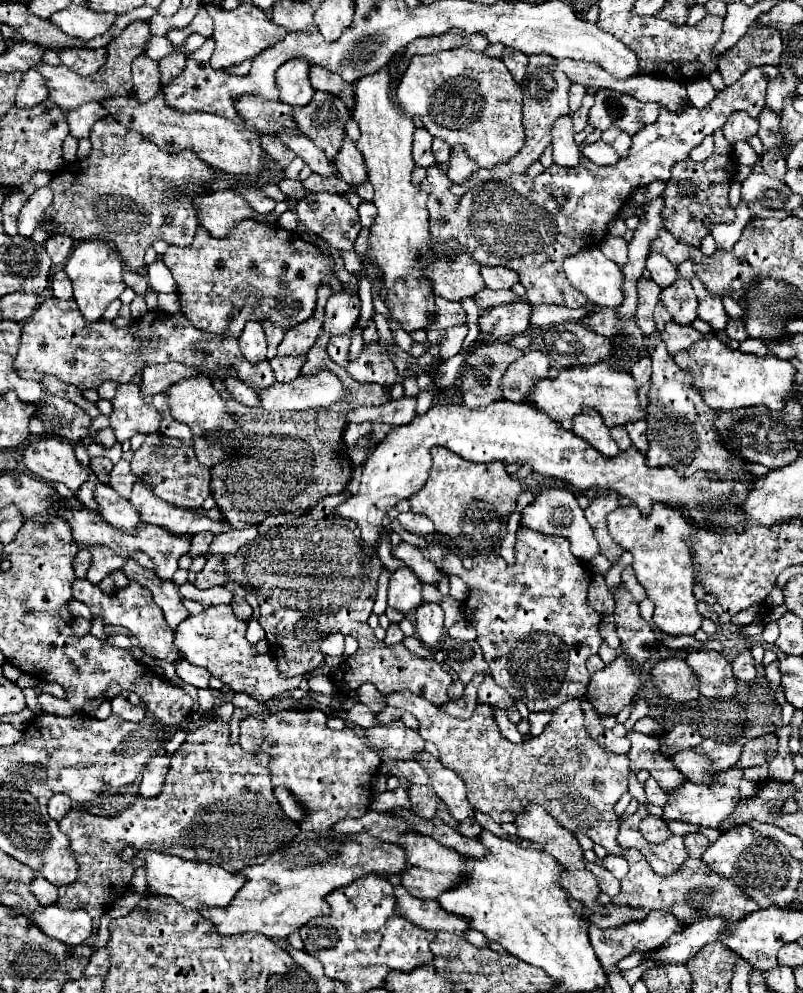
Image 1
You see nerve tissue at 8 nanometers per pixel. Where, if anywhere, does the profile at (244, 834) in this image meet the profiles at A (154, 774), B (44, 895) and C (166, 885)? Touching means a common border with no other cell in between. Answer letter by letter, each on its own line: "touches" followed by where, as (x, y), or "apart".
A: touches (163, 781)
B: touches (57, 895)
C: touches (189, 859)

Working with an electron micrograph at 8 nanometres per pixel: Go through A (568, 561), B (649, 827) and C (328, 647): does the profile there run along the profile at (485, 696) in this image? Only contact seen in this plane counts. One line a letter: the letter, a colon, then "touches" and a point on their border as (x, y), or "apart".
A: touches (502, 688)
B: apart
C: apart

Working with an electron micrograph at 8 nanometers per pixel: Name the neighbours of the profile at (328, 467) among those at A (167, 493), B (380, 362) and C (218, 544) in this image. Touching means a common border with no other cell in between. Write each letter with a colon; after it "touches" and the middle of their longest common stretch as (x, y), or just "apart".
A: touches (210, 481)
B: touches (363, 383)
C: touches (245, 527)

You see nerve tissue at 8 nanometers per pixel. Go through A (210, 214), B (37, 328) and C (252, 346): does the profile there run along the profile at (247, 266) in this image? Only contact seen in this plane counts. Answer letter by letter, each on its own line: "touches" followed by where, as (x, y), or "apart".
A: touches (228, 234)
B: touches (203, 329)
C: touches (246, 324)

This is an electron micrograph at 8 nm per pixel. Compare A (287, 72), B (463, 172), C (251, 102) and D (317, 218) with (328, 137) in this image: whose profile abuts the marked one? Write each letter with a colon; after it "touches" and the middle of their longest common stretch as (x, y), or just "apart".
A: touches (307, 103)
B: apart
C: touches (293, 120)
D: apart

